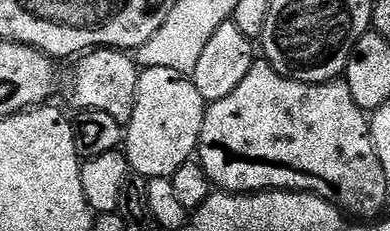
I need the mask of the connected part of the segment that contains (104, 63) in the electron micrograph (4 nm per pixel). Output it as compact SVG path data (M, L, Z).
M92 49L76 62L80 63L71 71L71 103L76 112L100 111L109 113L109 117L118 123L131 122L141 68L132 56L130 59L127 55L130 54L123 49Z

